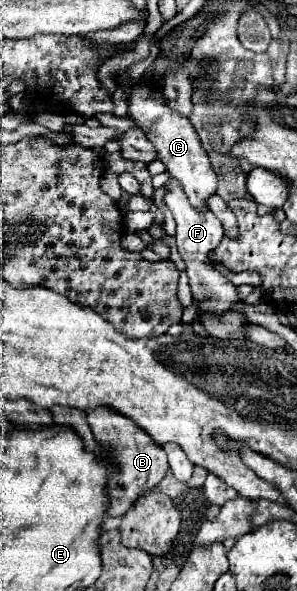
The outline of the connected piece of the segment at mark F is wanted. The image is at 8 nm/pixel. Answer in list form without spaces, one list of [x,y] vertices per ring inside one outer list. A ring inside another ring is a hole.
[[[169,178],[167,184],[165,184],[163,202],[173,212],[173,218],[177,222],[177,236],[175,236],[177,238],[177,250],[179,250],[179,254],[181,254],[185,266],[187,266],[193,298],[209,302],[209,304],[201,304],[201,312],[219,314],[221,310],[223,312],[231,310],[231,304],[239,302],[237,288],[223,274],[219,274],[217,270],[213,270],[211,268],[211,260],[209,260],[209,252],[215,250],[219,246],[221,238],[223,238],[223,226],[221,226],[221,222],[207,208],[195,210],[195,206],[191,206],[191,202],[187,202],[187,194],[183,194],[183,186],[179,186],[179,182],[175,182],[175,178]]]

